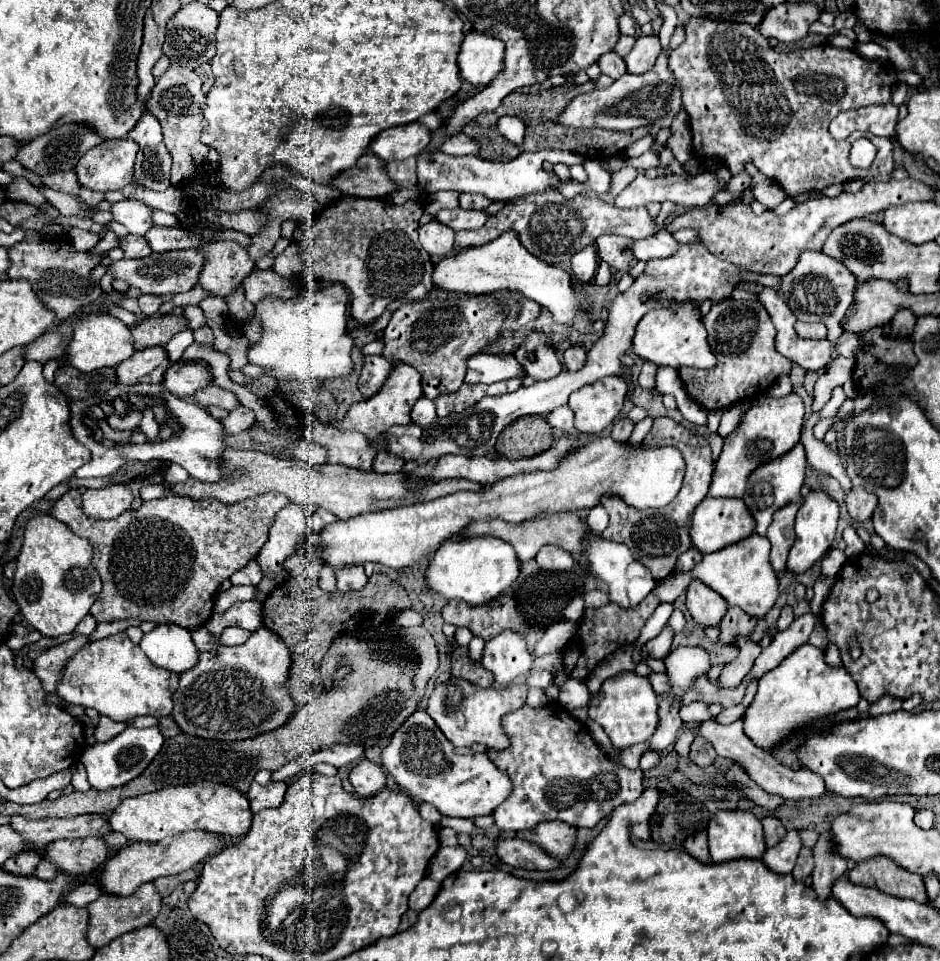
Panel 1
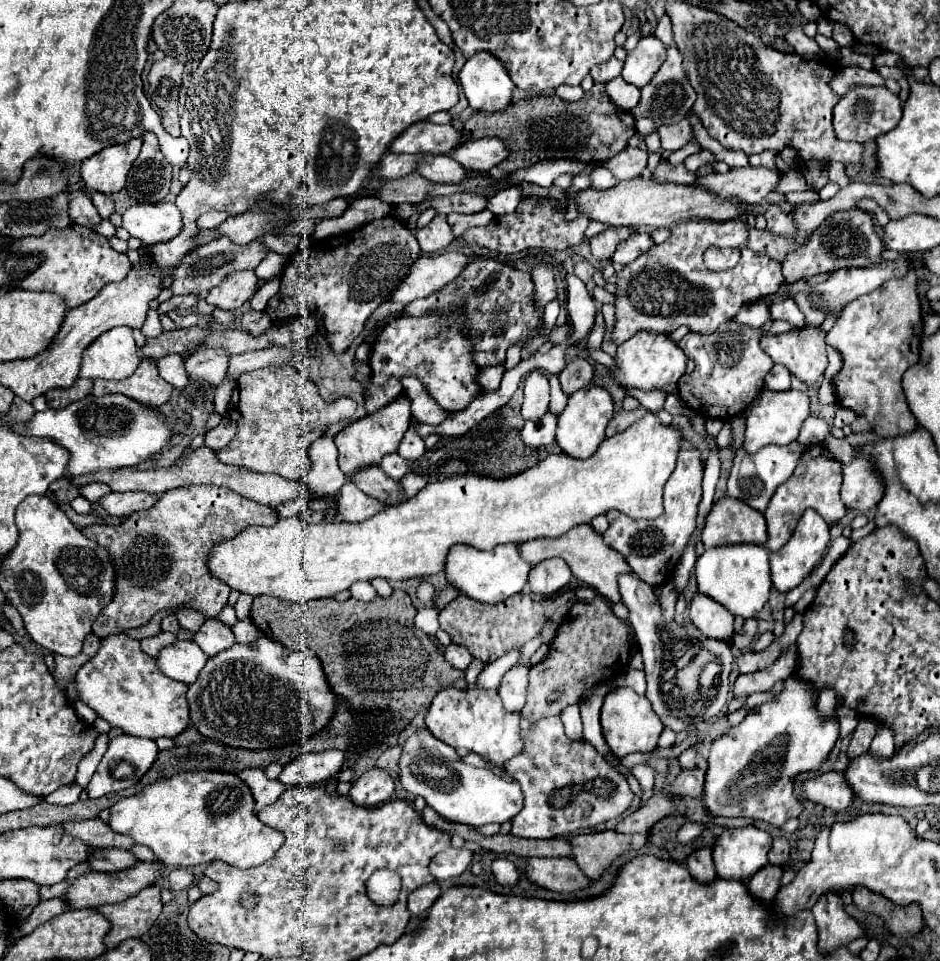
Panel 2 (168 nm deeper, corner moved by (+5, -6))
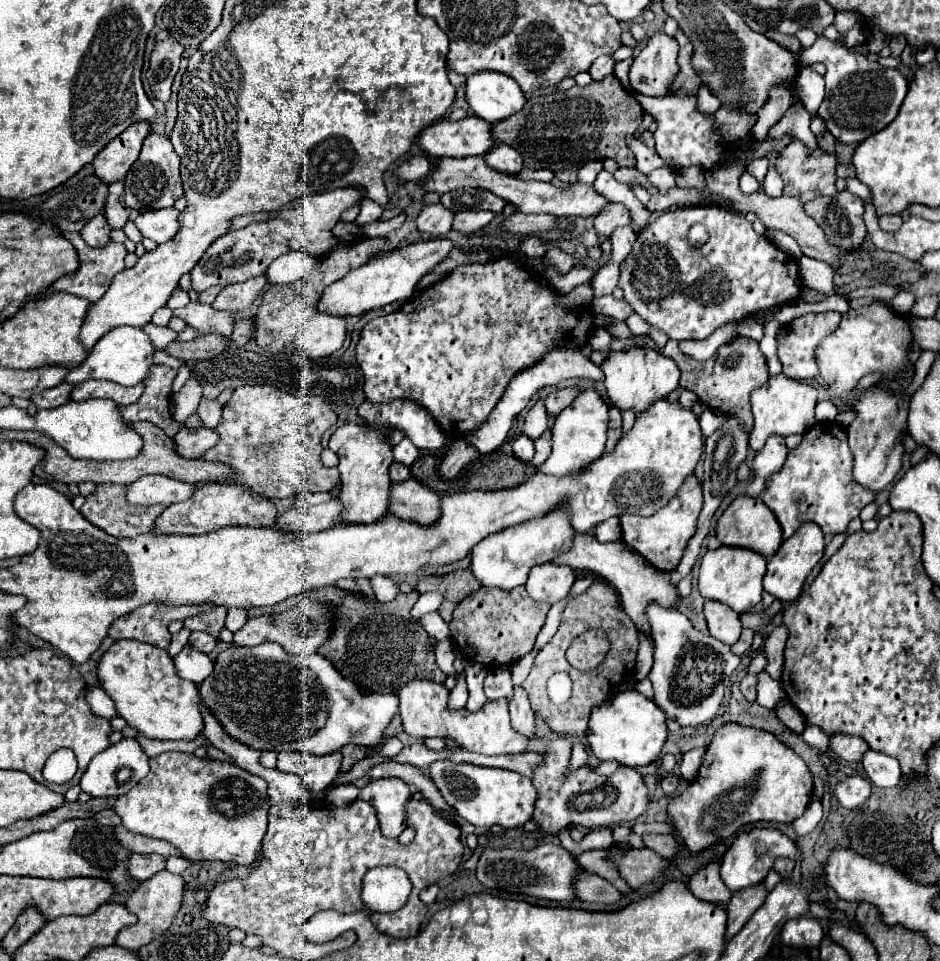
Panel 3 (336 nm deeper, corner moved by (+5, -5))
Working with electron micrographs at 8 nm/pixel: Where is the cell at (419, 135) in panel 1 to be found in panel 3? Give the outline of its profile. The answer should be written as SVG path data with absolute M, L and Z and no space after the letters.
M467 116L457 122L439 120L427 126L415 138L415 142L421 150L435 158L481 156L495 144L491 136L491 124L477 116Z

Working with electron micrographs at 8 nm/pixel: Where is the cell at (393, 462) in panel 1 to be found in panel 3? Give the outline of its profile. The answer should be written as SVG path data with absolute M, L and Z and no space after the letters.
M393 462L393 464L389 466L389 478L391 478L391 482L403 482L403 480L407 480L409 476L411 476L411 472L409 472L407 466L403 466L403 464L399 464L399 462Z

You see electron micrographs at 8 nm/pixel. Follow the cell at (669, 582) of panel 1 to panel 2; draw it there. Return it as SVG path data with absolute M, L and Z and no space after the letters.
M725 545L707 549L697 559L697 583L699 593L715 599L733 615L741 615L745 619L755 617L767 603L771 591L769 553L761 545Z

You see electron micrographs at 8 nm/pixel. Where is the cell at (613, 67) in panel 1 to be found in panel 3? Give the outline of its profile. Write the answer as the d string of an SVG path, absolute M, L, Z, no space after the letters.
M601 56L601 58L597 58L597 60L593 62L591 70L589 70L589 74L591 74L593 80L601 80L601 78L613 74L613 72L615 72L615 60L613 60L611 56Z

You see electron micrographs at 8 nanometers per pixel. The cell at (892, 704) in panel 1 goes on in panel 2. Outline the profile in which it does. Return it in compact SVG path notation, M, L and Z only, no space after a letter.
M865 717L859 719L859 725L855 727L853 739L851 739L849 749L847 749L849 759L855 759L855 757L869 751L869 745L871 745L875 733L877 733L877 727L879 727L879 723L873 721L873 719L865 719Z

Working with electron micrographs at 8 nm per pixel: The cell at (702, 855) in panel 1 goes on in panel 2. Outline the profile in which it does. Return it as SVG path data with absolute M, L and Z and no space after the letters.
M707 847L705 849L697 849L693 855L689 855L687 869L689 869L691 877L697 883L701 883L701 885L709 885L711 881L717 879L713 857L711 857L711 849L707 849Z

